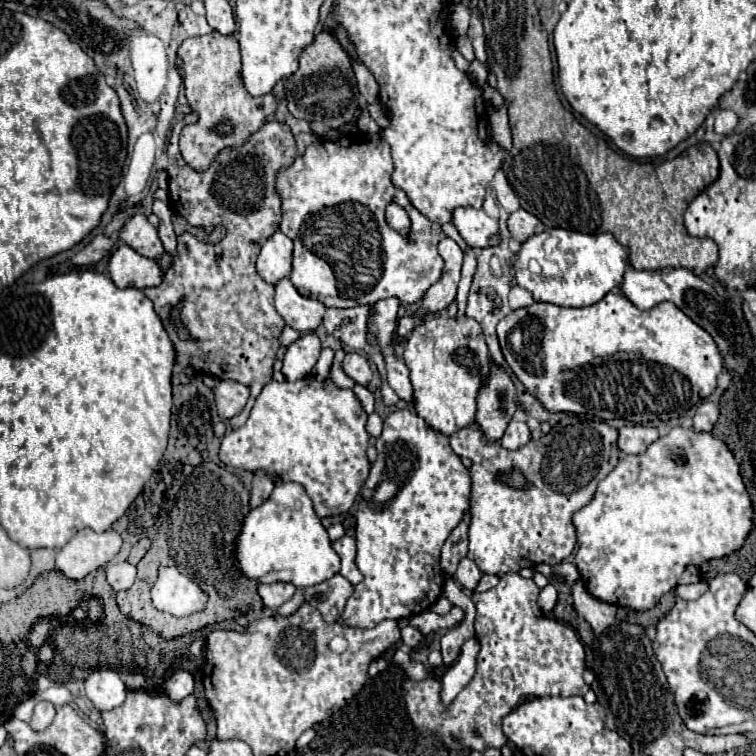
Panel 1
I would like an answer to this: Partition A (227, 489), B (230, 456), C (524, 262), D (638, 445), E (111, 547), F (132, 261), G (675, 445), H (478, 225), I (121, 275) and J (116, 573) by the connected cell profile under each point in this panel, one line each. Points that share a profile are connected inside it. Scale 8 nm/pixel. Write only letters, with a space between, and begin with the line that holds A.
A
B
C
D
E
F I
G
H
J

